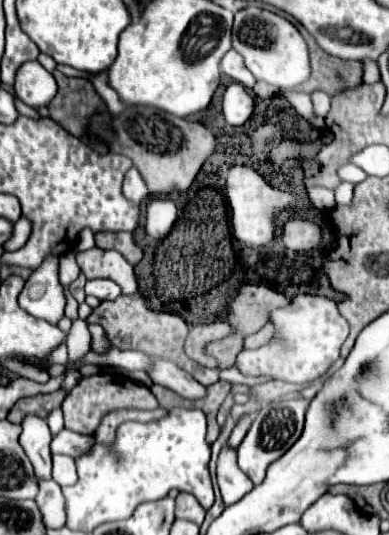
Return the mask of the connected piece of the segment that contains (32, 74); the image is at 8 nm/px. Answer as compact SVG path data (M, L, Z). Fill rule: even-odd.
M26 61L16 71L16 97L30 107L44 107L56 95L56 81L38 61Z

